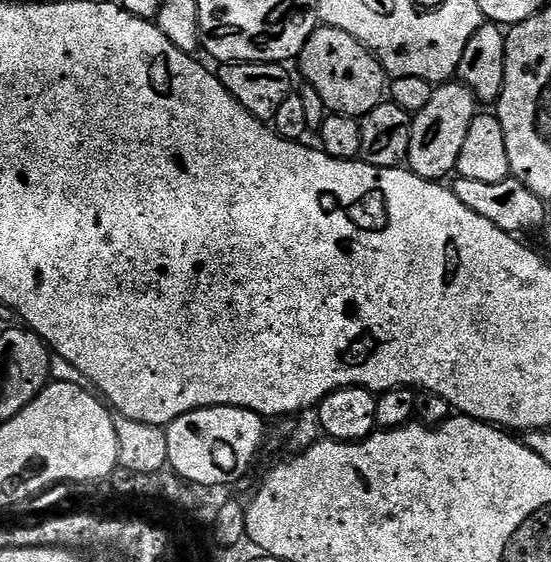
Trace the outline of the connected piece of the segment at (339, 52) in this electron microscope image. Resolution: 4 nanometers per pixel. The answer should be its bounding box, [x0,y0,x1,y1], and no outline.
[297,28,389,118]

